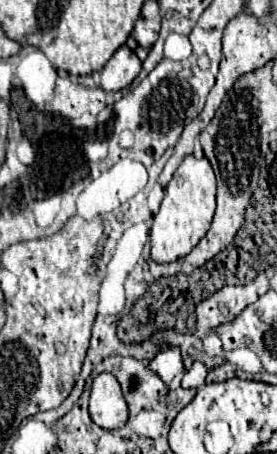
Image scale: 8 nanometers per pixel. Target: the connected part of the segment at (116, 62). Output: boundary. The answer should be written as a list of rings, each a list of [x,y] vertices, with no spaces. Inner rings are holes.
[[[121,45],[101,71],[101,87],[105,91],[123,89],[131,85],[131,81],[139,75],[139,71],[141,59],[137,57],[137,53],[131,51],[127,45]]]

